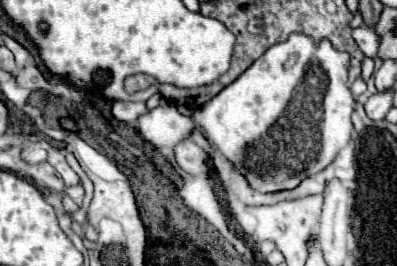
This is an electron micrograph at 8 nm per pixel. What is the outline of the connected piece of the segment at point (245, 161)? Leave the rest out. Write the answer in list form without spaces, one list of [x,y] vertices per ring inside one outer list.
[[[292,33],[284,43],[270,47],[202,109],[196,109],[192,119],[198,129],[210,137],[214,147],[234,165],[234,169],[246,177],[252,189],[262,193],[292,191],[306,177],[326,169],[350,141],[356,103],[348,83],[348,61],[348,53],[336,51],[326,39],[316,45],[308,35]]]

